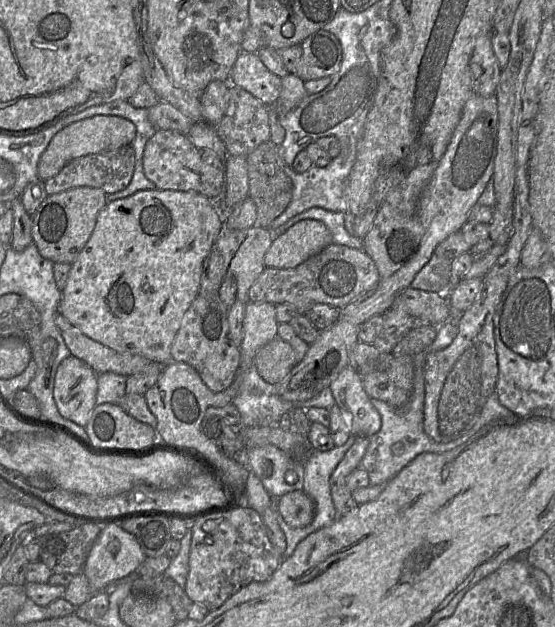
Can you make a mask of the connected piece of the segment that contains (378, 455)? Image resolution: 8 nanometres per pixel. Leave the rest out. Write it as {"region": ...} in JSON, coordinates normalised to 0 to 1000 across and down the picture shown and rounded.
{"region":[[[764,566],[746,569],[746,606],[742,627],[730,646],[714,651],[699,643],[667,635],[686,665],[683,686],[665,699],[665,710],[650,734],[649,743],[663,753],[667,772],[692,774],[750,727],[762,722],[795,722],[820,715],[845,700],[832,697],[809,707],[787,707],[778,702],[762,683],[764,648]]]}

